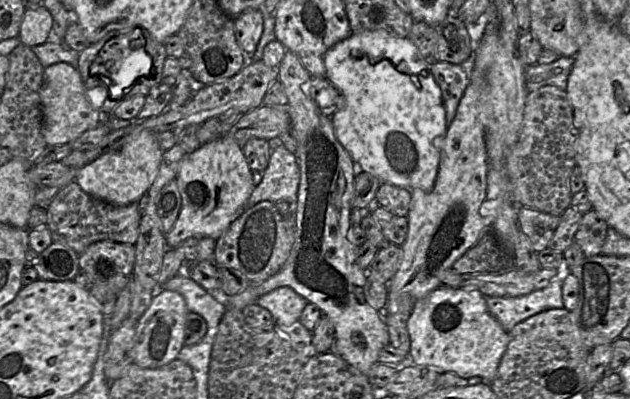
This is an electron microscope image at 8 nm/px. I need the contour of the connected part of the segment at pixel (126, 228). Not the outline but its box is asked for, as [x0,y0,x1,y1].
[48,181,140,255]

